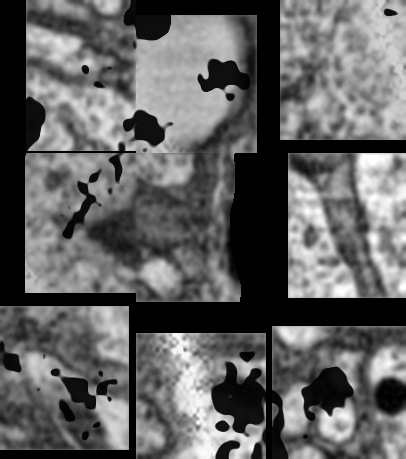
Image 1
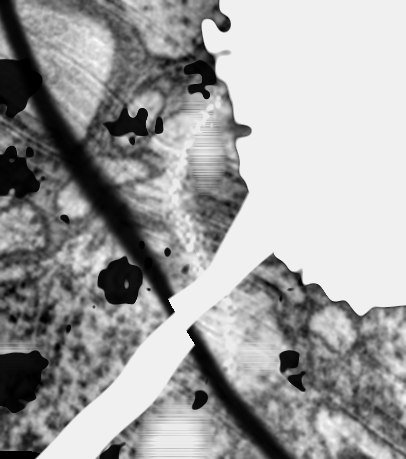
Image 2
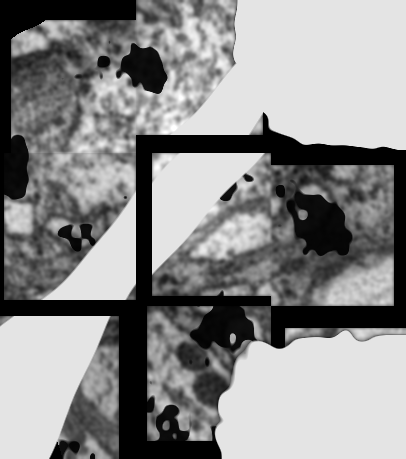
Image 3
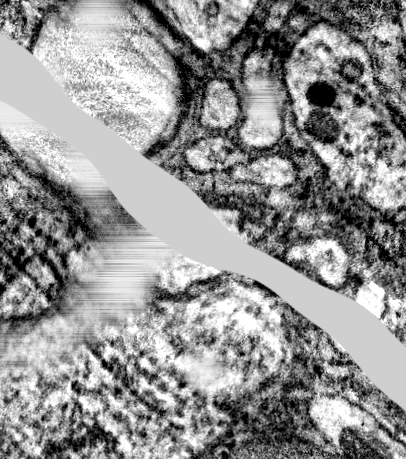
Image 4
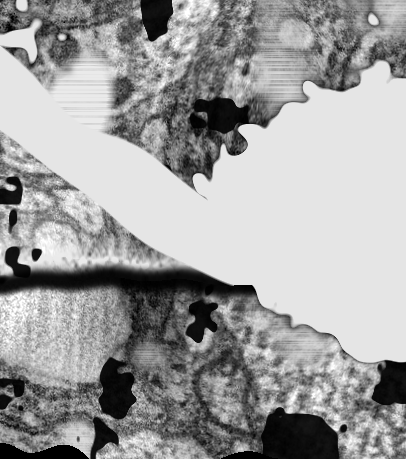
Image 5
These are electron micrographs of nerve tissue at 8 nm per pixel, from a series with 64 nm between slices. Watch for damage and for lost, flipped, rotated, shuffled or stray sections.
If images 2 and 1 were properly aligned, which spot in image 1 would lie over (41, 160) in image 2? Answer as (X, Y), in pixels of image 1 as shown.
(150, 354)

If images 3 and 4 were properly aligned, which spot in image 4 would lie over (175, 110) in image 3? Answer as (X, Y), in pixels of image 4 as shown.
(152, 353)

